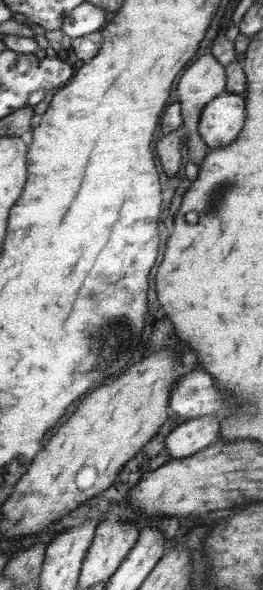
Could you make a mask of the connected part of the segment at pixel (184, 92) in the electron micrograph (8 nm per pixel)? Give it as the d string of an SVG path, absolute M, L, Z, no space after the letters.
M210 53L198 58L198 60L194 62L194 65L190 66L189 70L186 70L186 74L182 75L182 78L178 80L176 94L181 104L181 115L183 116L182 126L184 126L184 132L186 132L188 138L188 140L186 140L186 146L188 147L188 156L190 156L189 162L198 167L204 162L209 150L199 136L199 118L206 104L214 100L219 94L227 91L226 81L225 67L218 63Z

